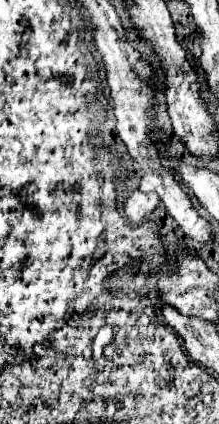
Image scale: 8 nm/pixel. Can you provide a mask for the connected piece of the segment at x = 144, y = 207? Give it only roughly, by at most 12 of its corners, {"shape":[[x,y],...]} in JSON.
{"shape":[[130,192],[124,212],[130,222],[144,222],[160,204],[158,196]]}

